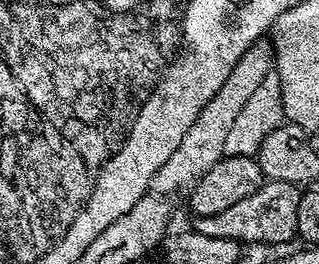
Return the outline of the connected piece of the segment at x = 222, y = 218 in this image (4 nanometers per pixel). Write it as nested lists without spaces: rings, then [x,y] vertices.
[[[288,181],[263,182],[252,197],[244,197],[237,205],[224,209],[224,213],[216,213],[212,217],[195,218],[193,230],[204,233],[208,237],[224,237],[243,245],[249,243],[286,243],[297,236],[296,212],[300,206],[302,191],[299,184]]]

